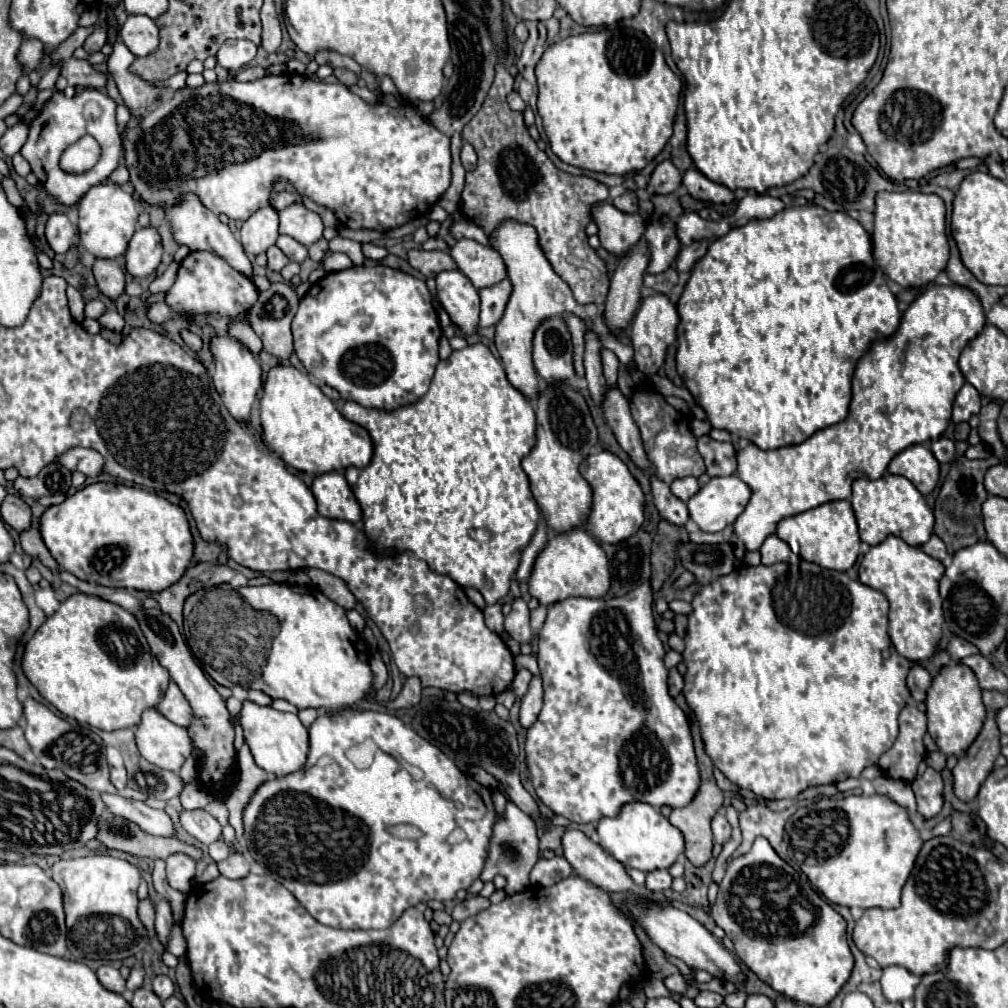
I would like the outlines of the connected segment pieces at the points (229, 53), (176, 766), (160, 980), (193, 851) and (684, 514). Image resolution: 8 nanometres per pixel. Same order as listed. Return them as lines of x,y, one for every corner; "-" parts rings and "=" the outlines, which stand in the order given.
228,39
216,55
218,65
222,65
228,71
238,71
240,67
246,67
254,59
256,49
258,47
248,39
=
156,709
144,711
142,723
136,727
136,743
138,743
138,749
146,761
158,765
160,769
168,769
168,771
180,771
180,767
192,755
192,749
194,749
188,731
184,727
170,723
=
158,975
158,977
154,977
152,987
154,987
154,993
156,993
162,1001
168,999
168,997
172,997
172,993
174,993
174,983
170,981
168,975
=
102,817
102,823
98,823
98,835
96,835
100,845
130,853
134,857
146,857
146,859
166,859
168,855
178,851
190,855
192,859
200,859
200,849
186,845
180,839
146,835
136,823
130,823
126,819
116,819
116,821
120,821
118,827
110,819
=
650,477
650,483
652,483
654,505
656,505
658,513
660,513
660,517
666,519
668,523
674,523
674,525
684,527
686,521
690,519
686,503
680,501
676,495
672,495
670,487
664,481
660,481
658,477

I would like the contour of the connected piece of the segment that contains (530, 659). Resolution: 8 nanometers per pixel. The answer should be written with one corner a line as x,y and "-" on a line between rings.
516,655
514,661
516,661
516,663
514,663
516,671
528,669
532,675
538,675
538,663
536,663
536,657
534,657
534,655

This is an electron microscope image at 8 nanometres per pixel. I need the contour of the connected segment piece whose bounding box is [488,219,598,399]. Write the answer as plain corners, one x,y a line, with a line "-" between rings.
504,219
492,233
490,233
490,245
500,253
500,257
506,263
508,279
512,283
512,293
506,303
502,319
496,323
496,349
500,353
500,359
504,363
506,375
510,383
522,391
528,399
538,397
540,381
536,377
534,365
532,365
532,337
536,327
556,315
574,313
580,319
588,317
594,319
598,314
598,307
591,303
578,305
568,283
556,275
550,261
544,257
540,245
538,245
538,233
534,227
526,223
518,223
516,219

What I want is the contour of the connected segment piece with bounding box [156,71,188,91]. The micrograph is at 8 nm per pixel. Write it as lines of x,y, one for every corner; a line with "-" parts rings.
182,71
182,73
178,73
178,75
174,75
174,77
170,77
168,81
162,81
162,83
156,83
156,85
160,85
160,87
166,87
166,89
182,89
182,87
186,87
186,77
188,77
188,73
186,71

